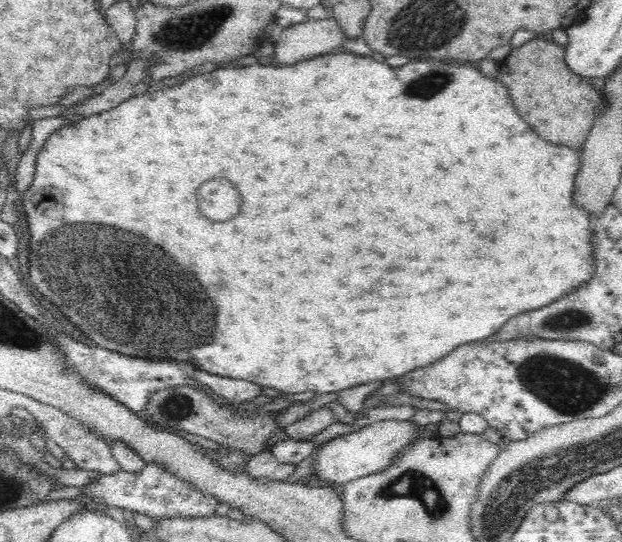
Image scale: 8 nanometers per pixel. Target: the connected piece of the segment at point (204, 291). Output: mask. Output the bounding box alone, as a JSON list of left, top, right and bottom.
[22,50,596,394]

